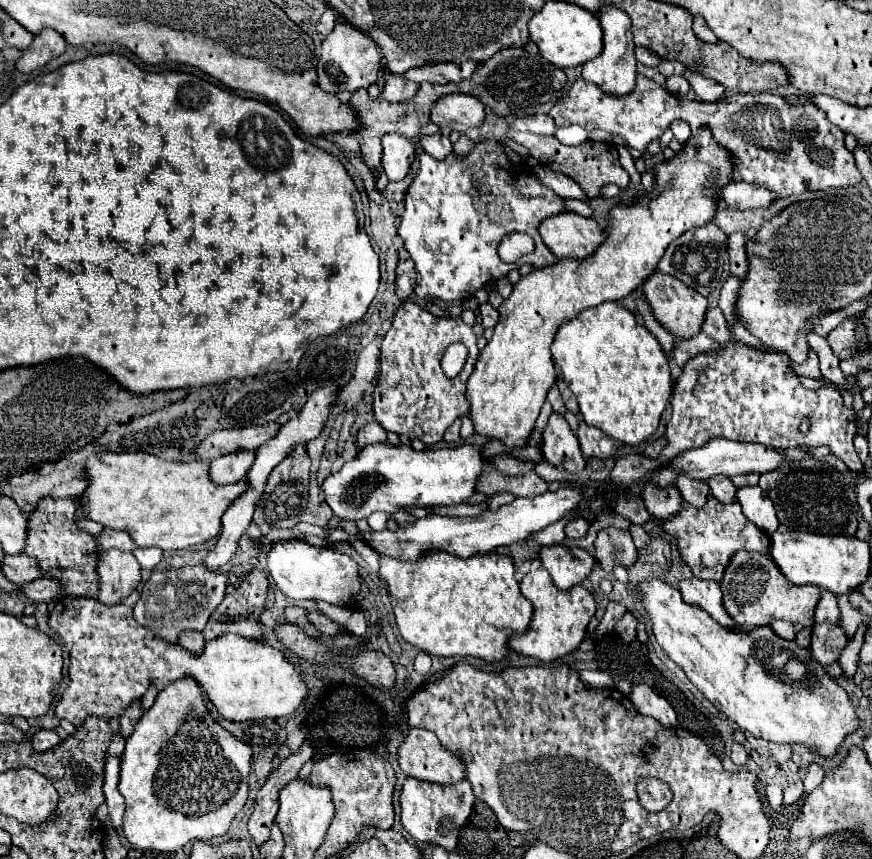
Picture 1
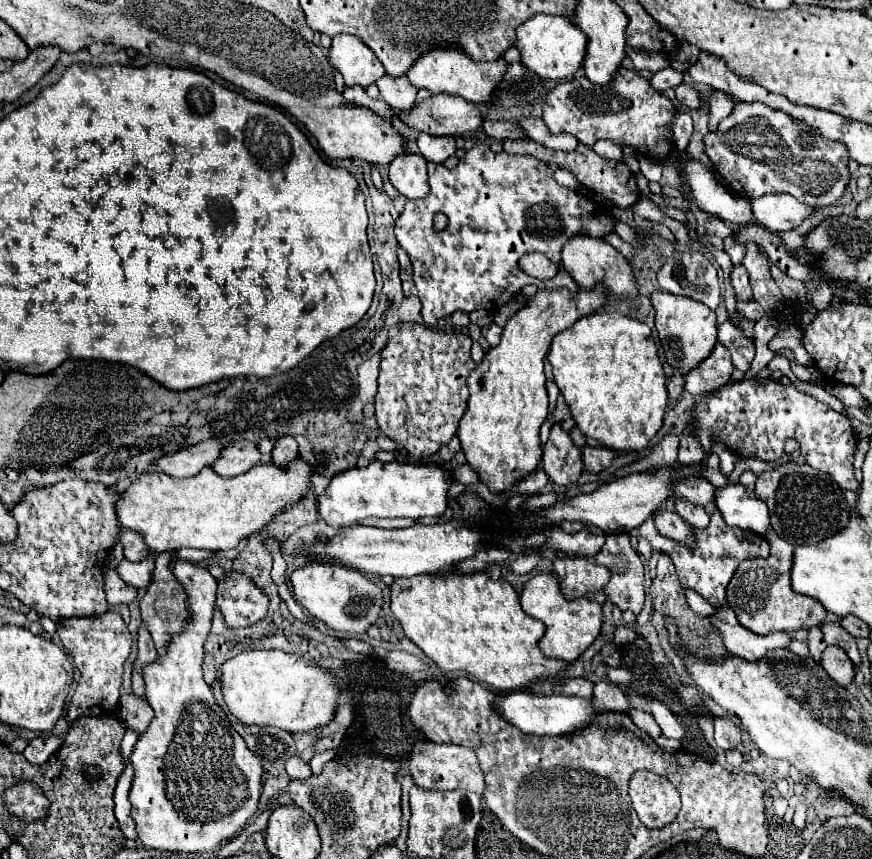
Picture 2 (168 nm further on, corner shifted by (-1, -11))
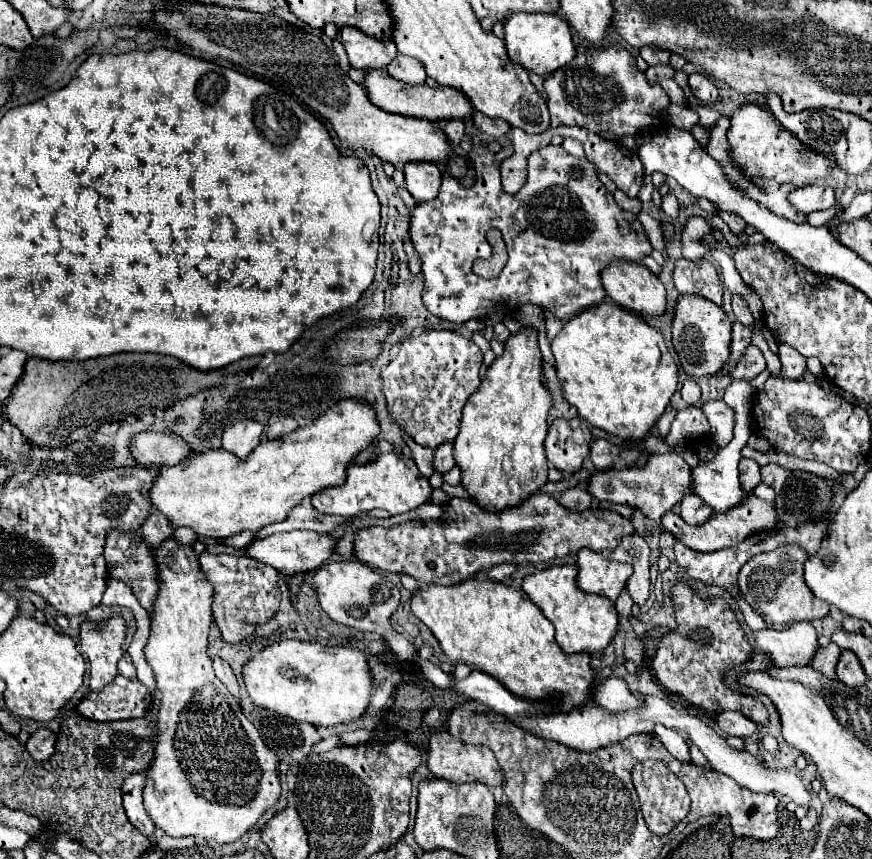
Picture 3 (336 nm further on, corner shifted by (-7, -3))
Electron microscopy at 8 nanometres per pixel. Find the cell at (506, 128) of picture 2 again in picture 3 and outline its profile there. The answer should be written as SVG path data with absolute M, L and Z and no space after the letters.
M476 111L474 115L472 115L472 119L474 119L474 123L486 133L486 135L492 135L492 137L504 137L508 131L510 131L510 127L508 127L508 123L504 121L504 119L490 119L488 115L484 115L484 113L480 113L480 111Z

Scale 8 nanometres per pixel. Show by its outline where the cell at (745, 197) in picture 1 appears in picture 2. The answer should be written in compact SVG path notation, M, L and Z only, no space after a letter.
M786 193L754 199L752 209L754 209L754 217L770 231L796 229L806 217L810 217L816 211L814 207L802 205L798 199Z

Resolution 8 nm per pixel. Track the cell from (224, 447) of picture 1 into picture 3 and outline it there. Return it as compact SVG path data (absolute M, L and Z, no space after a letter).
M136 433L132 437L132 455L146 469L160 469L168 465L178 465L194 455L190 445L174 433Z

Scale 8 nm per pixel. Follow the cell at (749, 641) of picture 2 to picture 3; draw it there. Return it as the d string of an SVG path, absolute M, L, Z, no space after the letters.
M796 623L782 631L764 629L756 631L756 649L764 653L772 665L806 665L812 661L818 647L812 623Z

